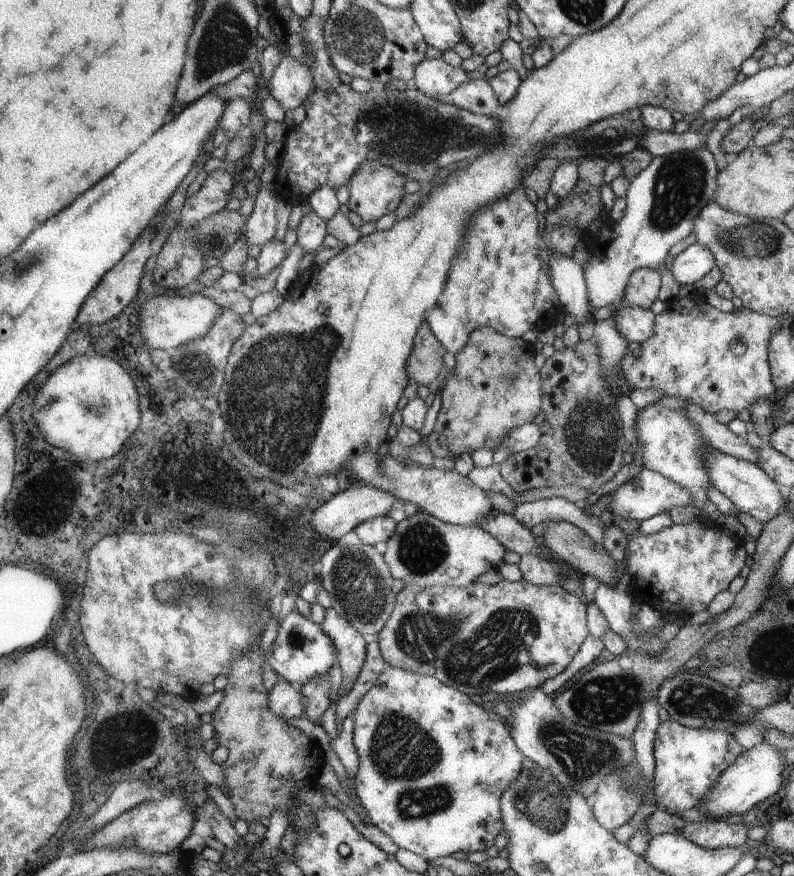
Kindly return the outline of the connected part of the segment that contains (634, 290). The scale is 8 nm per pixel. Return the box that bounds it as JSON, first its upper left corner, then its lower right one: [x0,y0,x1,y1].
[625,268,661,309]

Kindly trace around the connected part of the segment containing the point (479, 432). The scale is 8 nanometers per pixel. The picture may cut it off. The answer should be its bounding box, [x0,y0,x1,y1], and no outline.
[422,326,544,460]

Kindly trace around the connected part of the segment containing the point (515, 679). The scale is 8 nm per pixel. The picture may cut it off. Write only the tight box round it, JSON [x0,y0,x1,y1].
[378,579,587,697]

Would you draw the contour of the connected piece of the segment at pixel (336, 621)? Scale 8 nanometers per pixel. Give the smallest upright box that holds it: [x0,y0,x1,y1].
[322,607,367,693]

